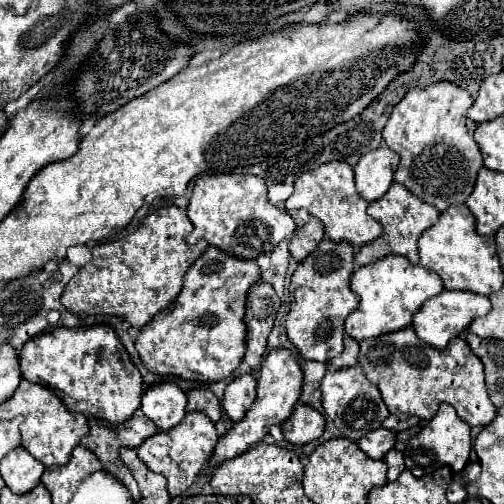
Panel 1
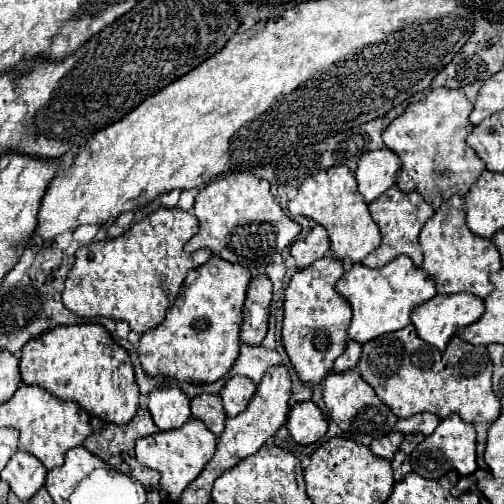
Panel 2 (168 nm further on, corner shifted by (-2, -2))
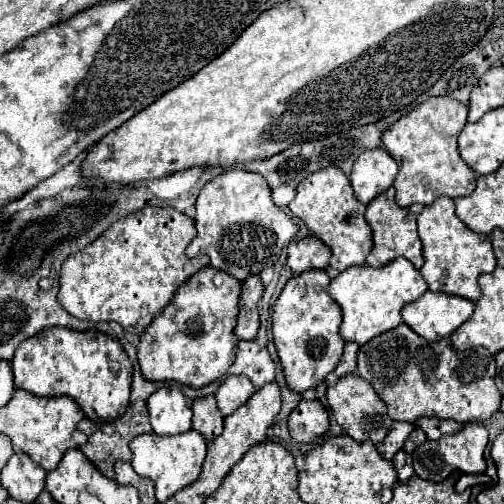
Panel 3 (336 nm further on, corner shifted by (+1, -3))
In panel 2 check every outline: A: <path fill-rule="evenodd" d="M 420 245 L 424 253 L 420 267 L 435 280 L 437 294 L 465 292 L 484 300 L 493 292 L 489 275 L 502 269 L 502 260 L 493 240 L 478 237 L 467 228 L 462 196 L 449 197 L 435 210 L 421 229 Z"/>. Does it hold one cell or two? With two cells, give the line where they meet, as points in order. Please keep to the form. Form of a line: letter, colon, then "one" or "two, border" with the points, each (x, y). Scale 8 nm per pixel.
A: one

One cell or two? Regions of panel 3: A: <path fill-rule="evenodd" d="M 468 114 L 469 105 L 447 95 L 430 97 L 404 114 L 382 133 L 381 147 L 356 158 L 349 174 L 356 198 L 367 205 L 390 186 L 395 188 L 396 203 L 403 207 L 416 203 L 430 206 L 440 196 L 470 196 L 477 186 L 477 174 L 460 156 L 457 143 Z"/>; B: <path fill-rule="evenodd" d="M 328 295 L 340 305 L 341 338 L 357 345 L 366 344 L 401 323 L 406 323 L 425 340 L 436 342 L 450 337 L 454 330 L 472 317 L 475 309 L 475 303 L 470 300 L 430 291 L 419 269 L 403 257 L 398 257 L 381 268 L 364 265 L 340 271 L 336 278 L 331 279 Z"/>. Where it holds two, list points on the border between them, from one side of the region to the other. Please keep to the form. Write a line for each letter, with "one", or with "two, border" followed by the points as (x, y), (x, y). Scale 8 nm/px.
A: two, border (382, 145), (398, 166), (398, 171), (392, 182), (393, 185)
B: two, border (428, 289), (415, 300), (410, 301), (400, 311), (403, 322)

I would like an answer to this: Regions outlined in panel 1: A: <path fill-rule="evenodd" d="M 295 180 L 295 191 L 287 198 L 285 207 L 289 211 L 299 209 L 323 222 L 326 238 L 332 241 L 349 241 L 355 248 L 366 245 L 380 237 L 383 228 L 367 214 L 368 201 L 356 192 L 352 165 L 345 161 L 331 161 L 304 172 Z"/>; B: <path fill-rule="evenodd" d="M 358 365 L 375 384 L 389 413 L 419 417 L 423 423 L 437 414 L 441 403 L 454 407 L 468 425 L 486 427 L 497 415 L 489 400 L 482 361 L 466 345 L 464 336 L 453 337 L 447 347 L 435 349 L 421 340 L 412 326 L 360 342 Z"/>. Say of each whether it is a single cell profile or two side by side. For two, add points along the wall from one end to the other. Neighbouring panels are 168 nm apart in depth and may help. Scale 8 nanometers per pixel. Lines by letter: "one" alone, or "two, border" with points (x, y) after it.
A: one
B: one

